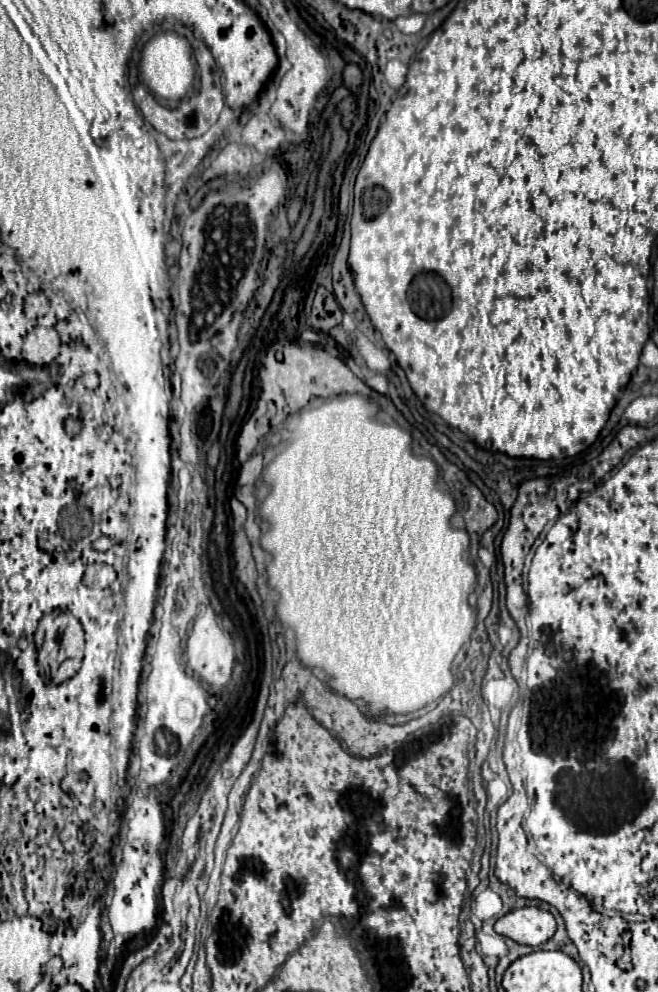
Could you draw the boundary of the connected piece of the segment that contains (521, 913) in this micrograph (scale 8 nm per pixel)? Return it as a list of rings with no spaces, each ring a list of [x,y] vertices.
[[[523,907],[503,915],[495,923],[495,931],[503,937],[511,937],[515,943],[539,947],[555,935],[555,919],[549,911],[537,907]]]

